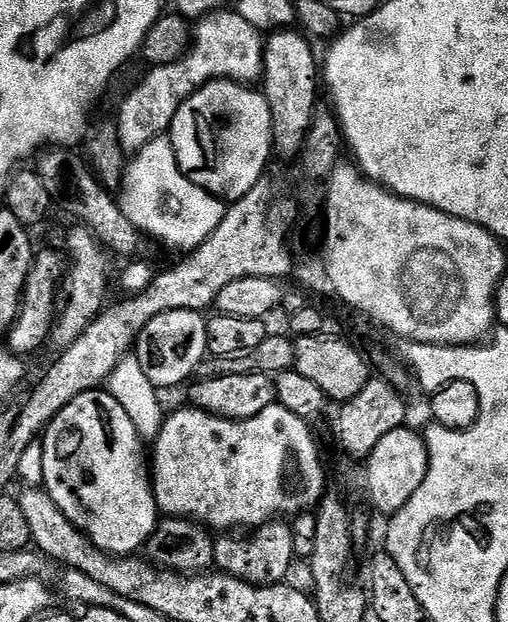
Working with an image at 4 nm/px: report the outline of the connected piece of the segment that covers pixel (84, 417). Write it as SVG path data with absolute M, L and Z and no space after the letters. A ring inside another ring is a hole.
M98 388L96 390L88 390L79 396L75 396L71 400L71 404L67 404L67 408L63 408L63 412L59 412L49 422L49 427L45 429L43 435L43 488L51 496L51 500L55 500L55 504L59 504L59 508L63 512L63 516L67 516L67 520L71 520L71 524L75 524L80 530L87 535L91 541L114 556L133 556L138 553L148 542L149 538L155 532L159 521L159 511L157 509L157 501L153 495L153 484L151 481L151 466L147 461L147 450L143 447L143 439L141 434L135 428L135 424L131 424L131 416L127 416L127 412L123 412L123 404L119 404L119 400L115 400L115 396L111 396L108 389Z

